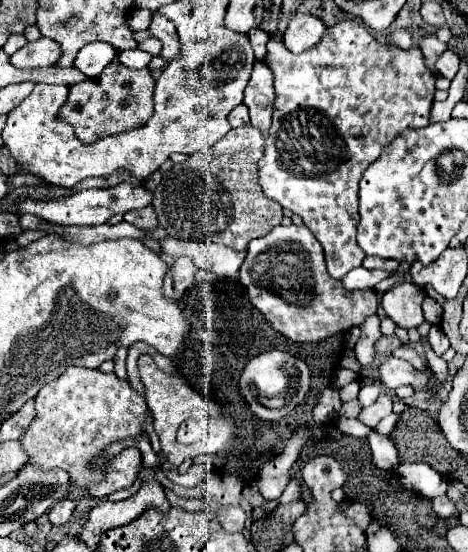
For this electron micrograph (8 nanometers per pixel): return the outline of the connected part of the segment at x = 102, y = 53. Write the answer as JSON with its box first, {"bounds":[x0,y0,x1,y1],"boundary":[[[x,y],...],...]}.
{"bounds":[74,43,116,77],"boundary":[[[90,43],[82,47],[76,55],[74,67],[80,69],[86,77],[98,77],[102,69],[116,57],[116,49],[108,43]]]}

